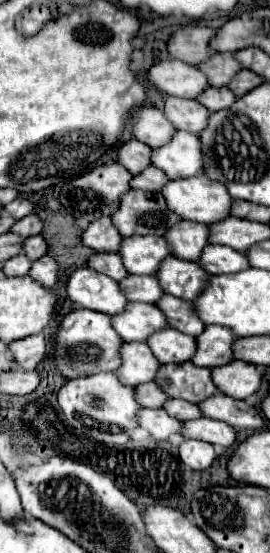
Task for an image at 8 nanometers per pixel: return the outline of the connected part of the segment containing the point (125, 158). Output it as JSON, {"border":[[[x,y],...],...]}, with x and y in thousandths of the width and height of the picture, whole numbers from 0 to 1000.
{"border":[[[481,250],[430,275],[437,297],[452,297],[481,315],[519,315],[556,297],[556,264]]]}

